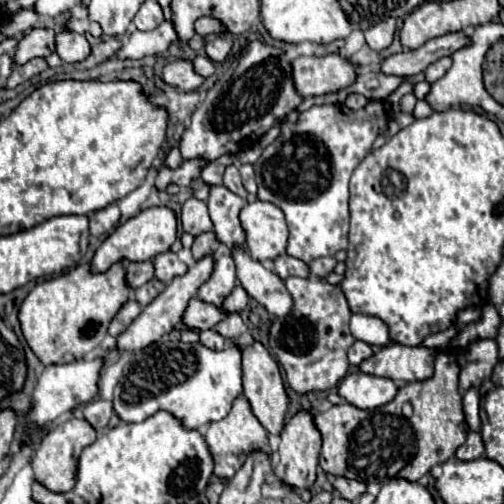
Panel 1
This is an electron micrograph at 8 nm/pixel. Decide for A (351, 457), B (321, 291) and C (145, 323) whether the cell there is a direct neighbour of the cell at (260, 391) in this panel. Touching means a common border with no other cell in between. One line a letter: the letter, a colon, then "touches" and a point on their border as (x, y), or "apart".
A: apart
B: touches (279, 366)
C: apart

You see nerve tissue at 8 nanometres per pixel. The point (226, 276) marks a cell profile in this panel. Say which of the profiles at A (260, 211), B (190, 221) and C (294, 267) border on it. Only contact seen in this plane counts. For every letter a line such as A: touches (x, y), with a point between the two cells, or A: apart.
A: apart
B: apart
C: apart

